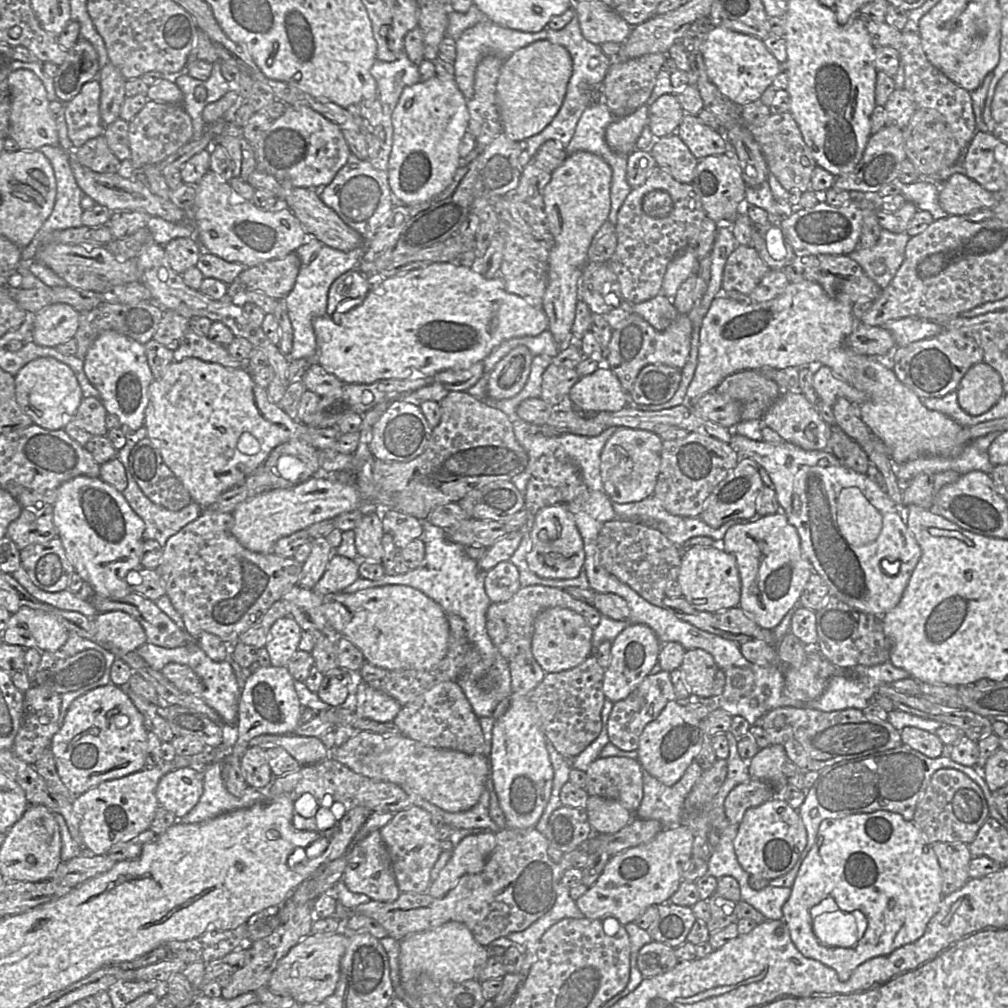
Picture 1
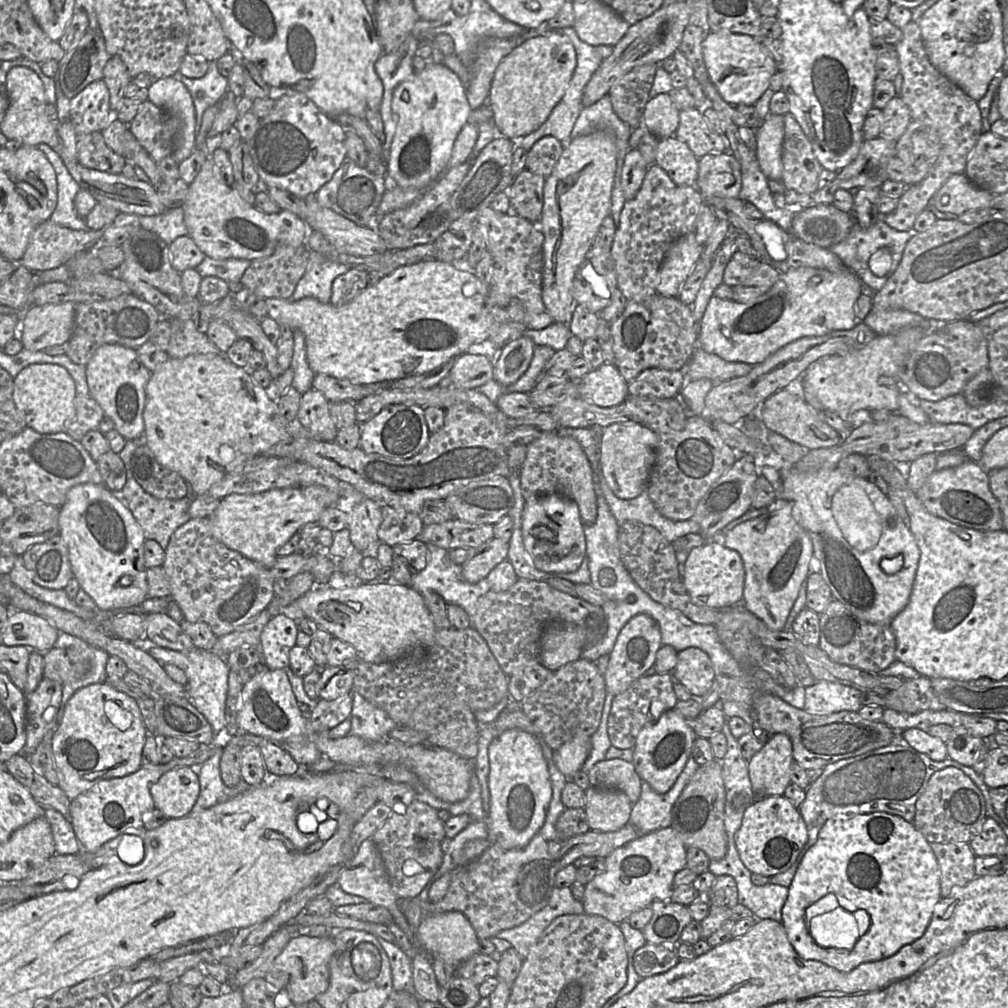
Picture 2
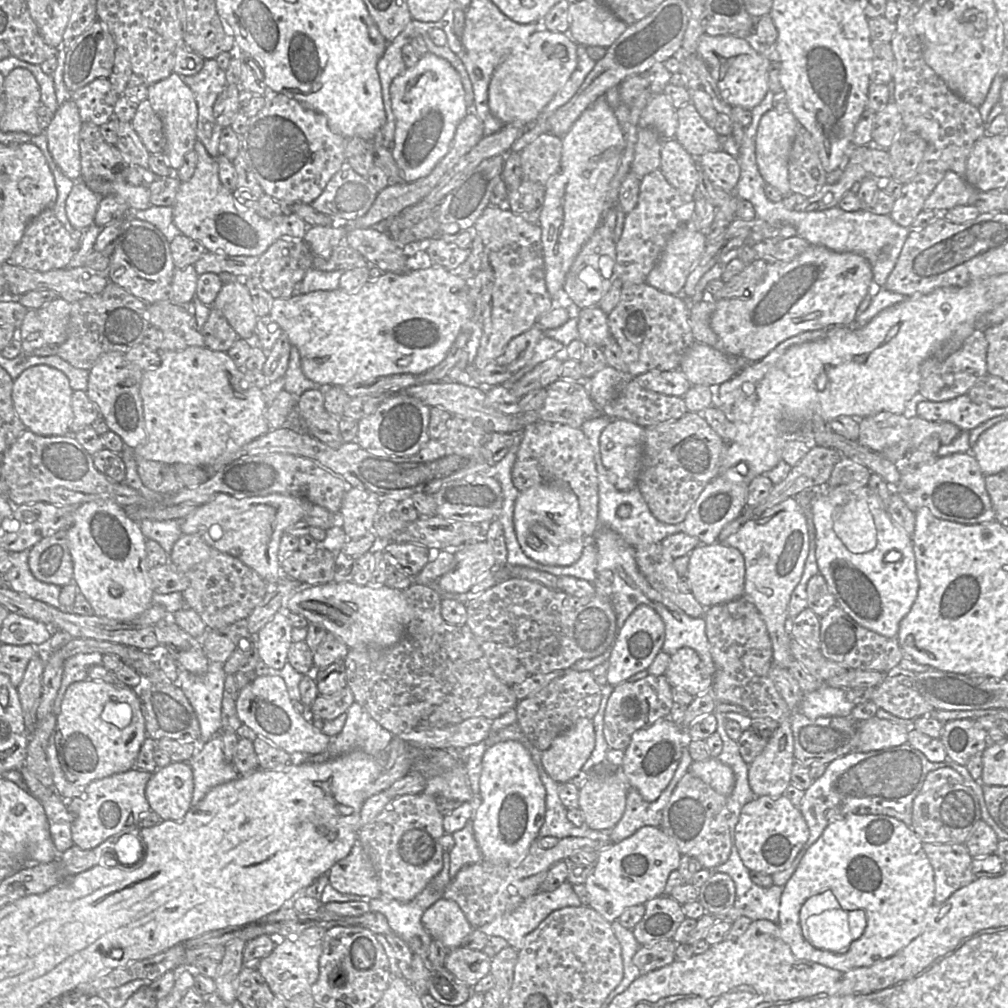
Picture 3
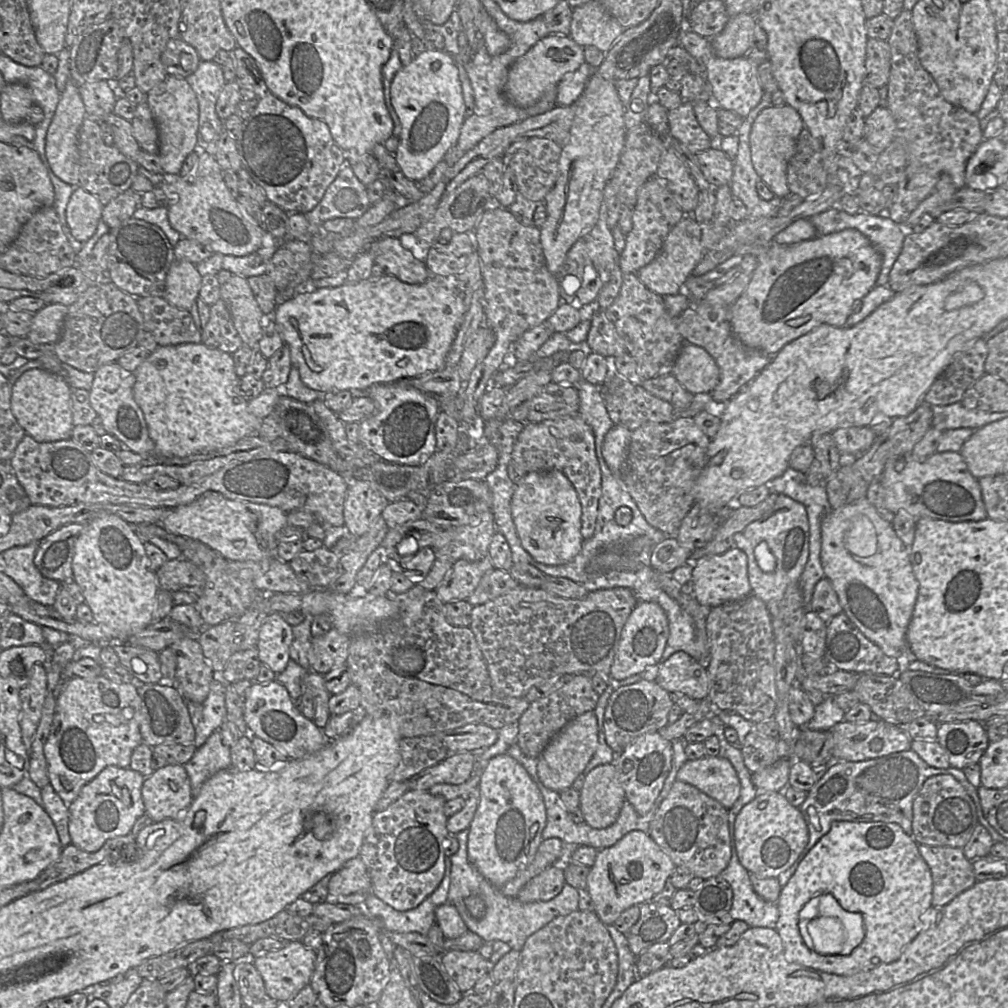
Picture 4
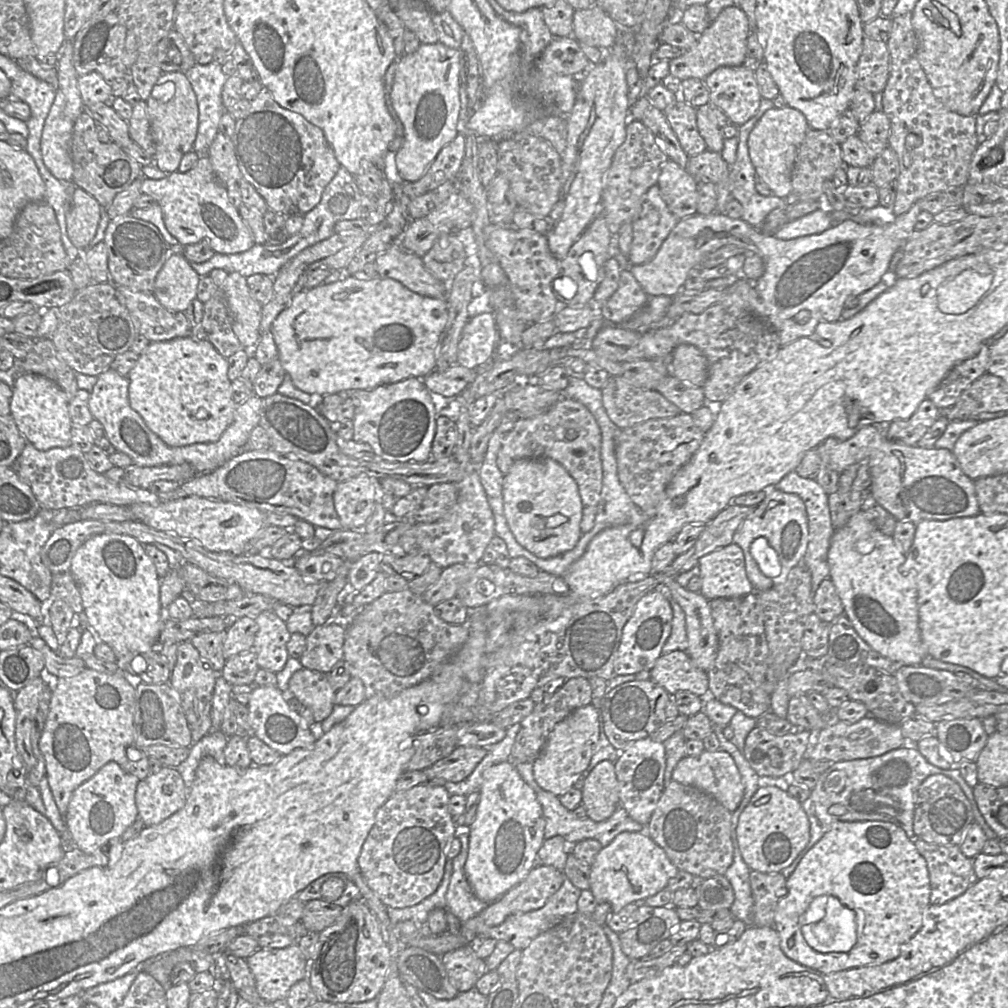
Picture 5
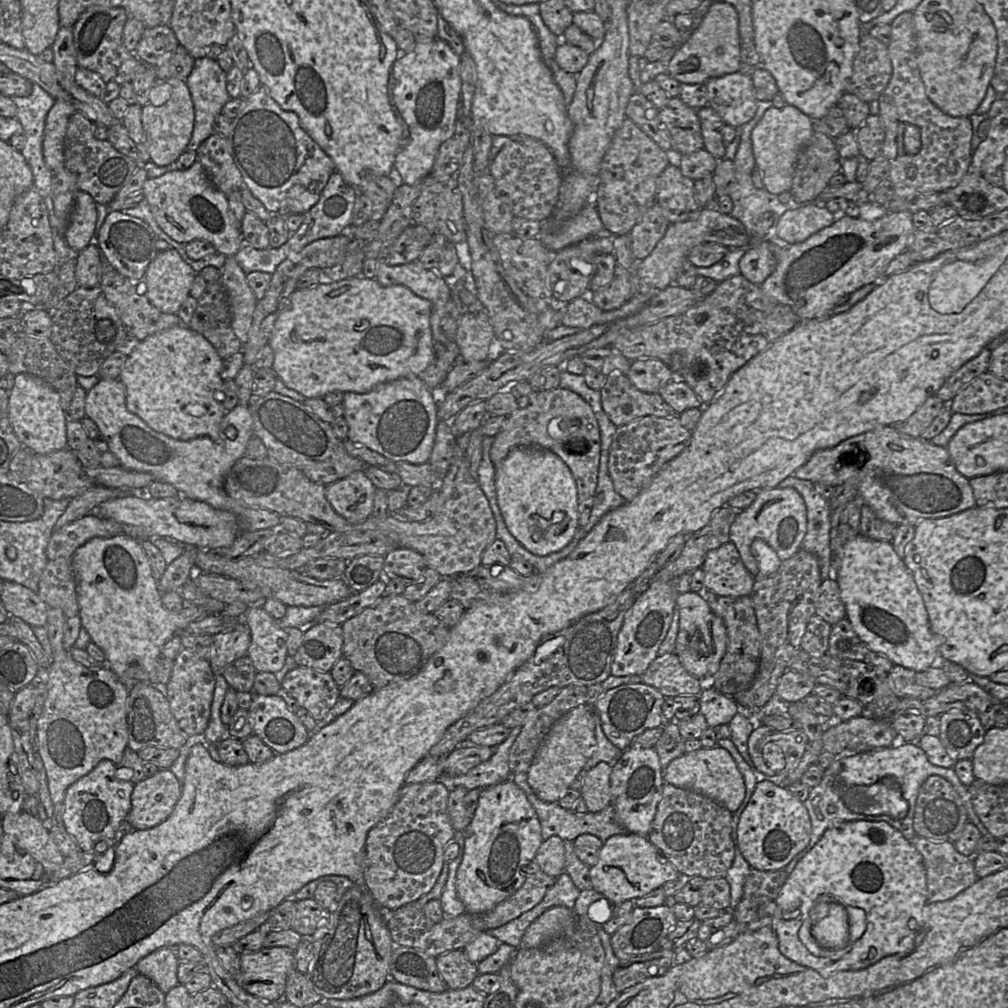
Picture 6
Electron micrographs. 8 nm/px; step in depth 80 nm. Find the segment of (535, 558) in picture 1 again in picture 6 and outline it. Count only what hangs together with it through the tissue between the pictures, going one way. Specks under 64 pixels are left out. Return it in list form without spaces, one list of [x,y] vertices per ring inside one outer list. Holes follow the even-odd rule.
[[[524,446],[513,449],[495,468],[497,501],[511,535],[538,556],[567,546],[579,527],[579,513],[576,482],[566,463],[548,449]]]

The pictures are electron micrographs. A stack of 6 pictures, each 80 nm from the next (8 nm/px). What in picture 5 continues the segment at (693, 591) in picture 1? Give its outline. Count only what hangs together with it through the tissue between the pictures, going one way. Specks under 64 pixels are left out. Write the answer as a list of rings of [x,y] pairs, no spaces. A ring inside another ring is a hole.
[[[734,543],[702,556],[697,566],[701,578],[700,593],[707,600],[743,597],[754,590],[746,574],[743,551]]]

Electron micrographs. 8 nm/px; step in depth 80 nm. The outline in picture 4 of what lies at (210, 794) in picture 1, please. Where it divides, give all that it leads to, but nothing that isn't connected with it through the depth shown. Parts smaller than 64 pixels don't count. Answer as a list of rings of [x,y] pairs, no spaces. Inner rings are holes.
[[[220,731],[213,732],[183,766],[190,778],[193,798],[198,796],[203,784],[214,774],[221,770],[234,769],[230,747],[224,743]]]

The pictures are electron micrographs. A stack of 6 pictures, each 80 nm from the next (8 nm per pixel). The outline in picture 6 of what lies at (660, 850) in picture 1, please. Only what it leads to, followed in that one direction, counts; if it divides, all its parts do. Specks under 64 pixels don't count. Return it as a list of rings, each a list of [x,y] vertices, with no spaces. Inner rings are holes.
[[[633,833],[608,838],[601,847],[597,862],[589,870],[592,889],[602,894],[610,904],[634,901],[646,896],[666,882],[676,879],[679,874],[647,836]]]

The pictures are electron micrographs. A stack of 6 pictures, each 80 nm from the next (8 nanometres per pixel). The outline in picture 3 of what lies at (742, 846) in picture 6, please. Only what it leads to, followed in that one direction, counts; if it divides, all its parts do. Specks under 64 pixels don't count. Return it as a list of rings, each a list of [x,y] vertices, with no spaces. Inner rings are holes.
[[[758,796],[741,810],[735,828],[735,845],[743,864],[753,872],[772,875],[786,870],[809,839],[800,809],[785,796]]]

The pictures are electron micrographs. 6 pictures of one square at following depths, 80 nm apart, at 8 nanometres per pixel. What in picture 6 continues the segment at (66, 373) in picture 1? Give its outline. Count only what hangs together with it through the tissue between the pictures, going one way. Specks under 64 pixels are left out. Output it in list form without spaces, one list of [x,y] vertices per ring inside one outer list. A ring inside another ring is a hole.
[[[28,374],[15,375],[9,392],[9,421],[22,446],[34,454],[49,454],[67,448],[67,416],[59,393],[42,379]]]

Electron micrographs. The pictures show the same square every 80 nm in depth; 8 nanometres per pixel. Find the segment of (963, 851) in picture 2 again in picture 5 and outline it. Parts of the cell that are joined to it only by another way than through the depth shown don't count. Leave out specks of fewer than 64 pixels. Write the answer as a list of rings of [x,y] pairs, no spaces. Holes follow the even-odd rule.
[[[914,838],[914,844],[927,863],[931,905],[953,900],[978,880],[974,858],[967,858],[958,845],[931,844],[919,838]]]

